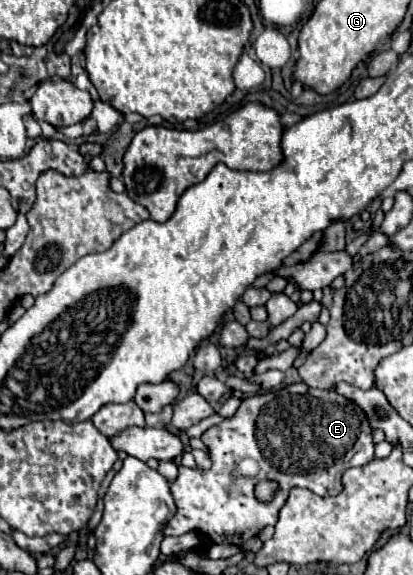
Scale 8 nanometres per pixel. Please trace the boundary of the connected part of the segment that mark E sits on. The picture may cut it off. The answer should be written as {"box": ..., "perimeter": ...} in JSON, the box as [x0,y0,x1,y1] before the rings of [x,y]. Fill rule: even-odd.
{"box":[163,385,375,547],"perimeter":[[[289,385],[279,391],[245,397],[233,417],[223,419],[219,425],[213,425],[201,437],[213,461],[211,469],[199,471],[199,469],[187,469],[183,465],[179,467],[179,477],[171,485],[177,513],[171,517],[163,533],[183,535],[189,531],[197,531],[203,537],[207,537],[211,543],[231,543],[231,545],[241,547],[247,539],[259,535],[263,527],[277,523],[279,509],[285,505],[289,491],[293,487],[307,487],[319,497],[339,495],[343,491],[343,483],[341,483],[343,473],[351,467],[363,467],[373,461],[375,445],[371,437],[373,437],[373,431],[369,427],[369,421],[365,419],[365,413],[353,401],[341,397],[335,391],[307,389],[307,393],[303,395],[303,385]],[[245,457],[251,457],[259,463],[257,477],[243,477],[237,473],[237,465]],[[265,479],[277,481],[279,487],[271,501],[261,503],[255,497],[255,485]]]}

